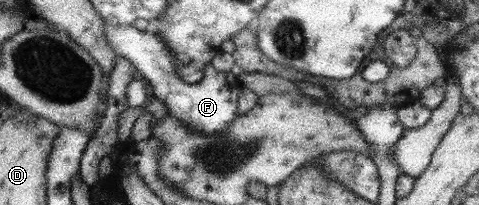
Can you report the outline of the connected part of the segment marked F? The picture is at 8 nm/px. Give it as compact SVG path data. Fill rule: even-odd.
M103 21L103 35L109 49L113 49L113 53L118 57L127 59L146 79L154 97L157 97L157 101L161 101L161 105L167 109L168 117L199 135L219 133L234 121L241 85L230 73L219 72L208 62L203 65L204 77L201 81L183 83L175 73L177 70L175 55L163 45L163 41L158 39L156 33L141 32L131 24L109 24Z

